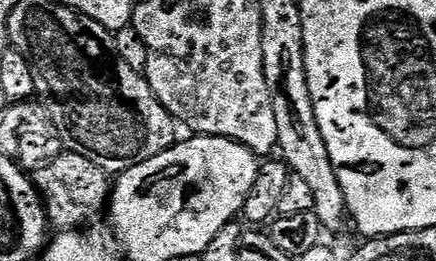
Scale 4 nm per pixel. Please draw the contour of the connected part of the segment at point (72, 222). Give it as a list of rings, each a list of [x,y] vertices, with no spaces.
[[[71,151],[62,153],[32,174],[31,181],[43,199],[50,225],[59,230],[78,229],[85,218],[95,215],[102,206],[104,209],[110,197],[111,180],[103,168],[87,157]]]

